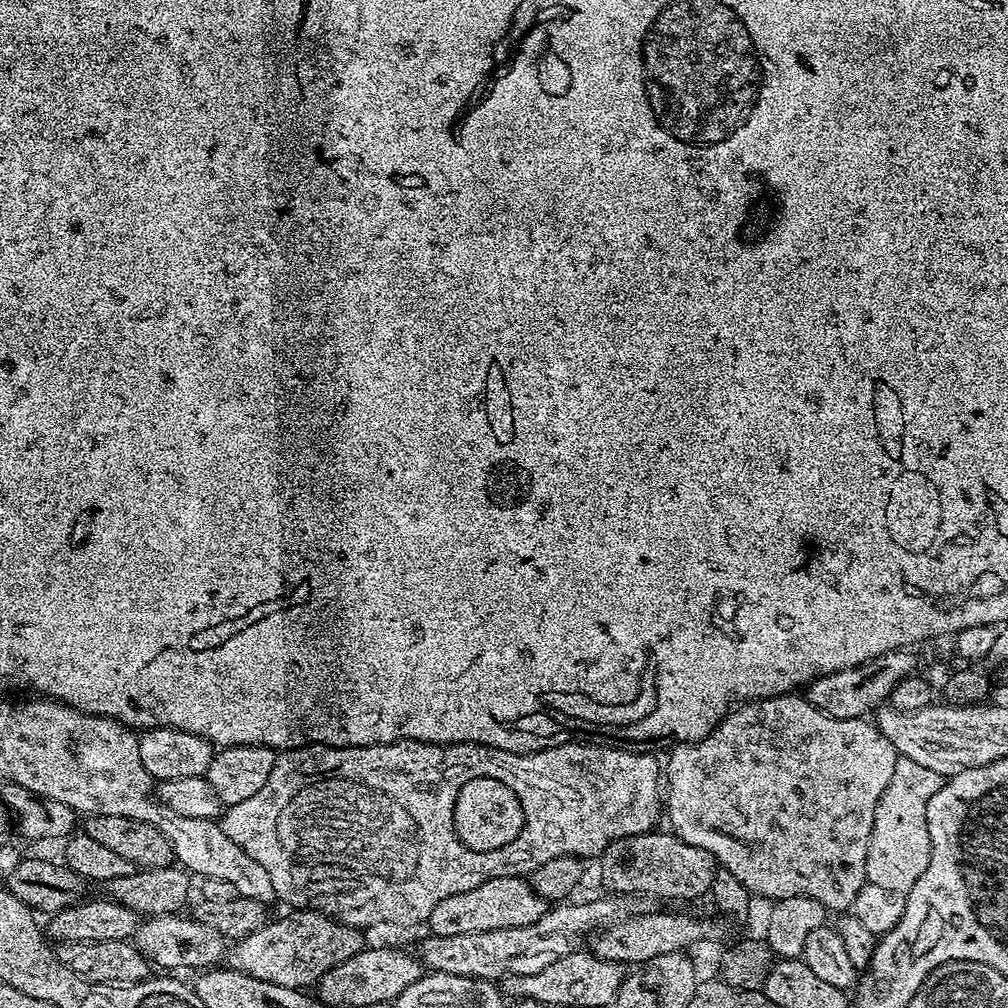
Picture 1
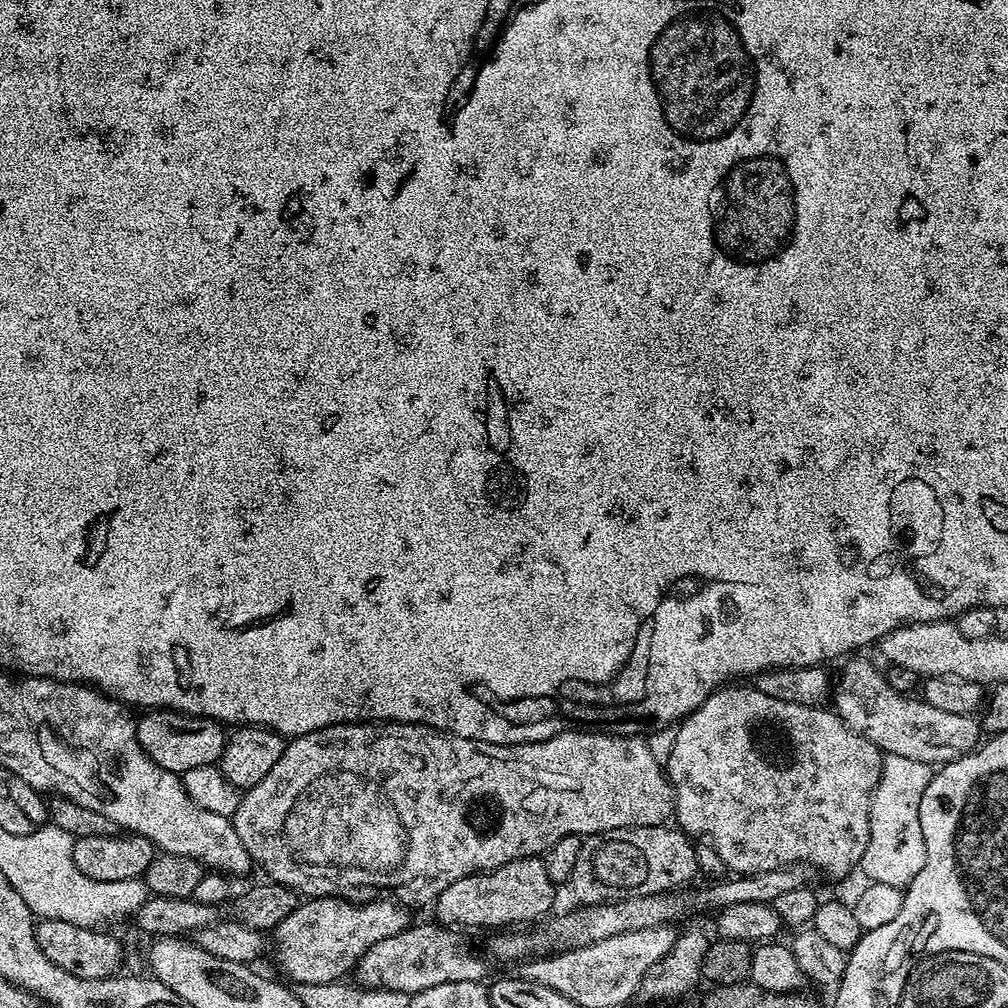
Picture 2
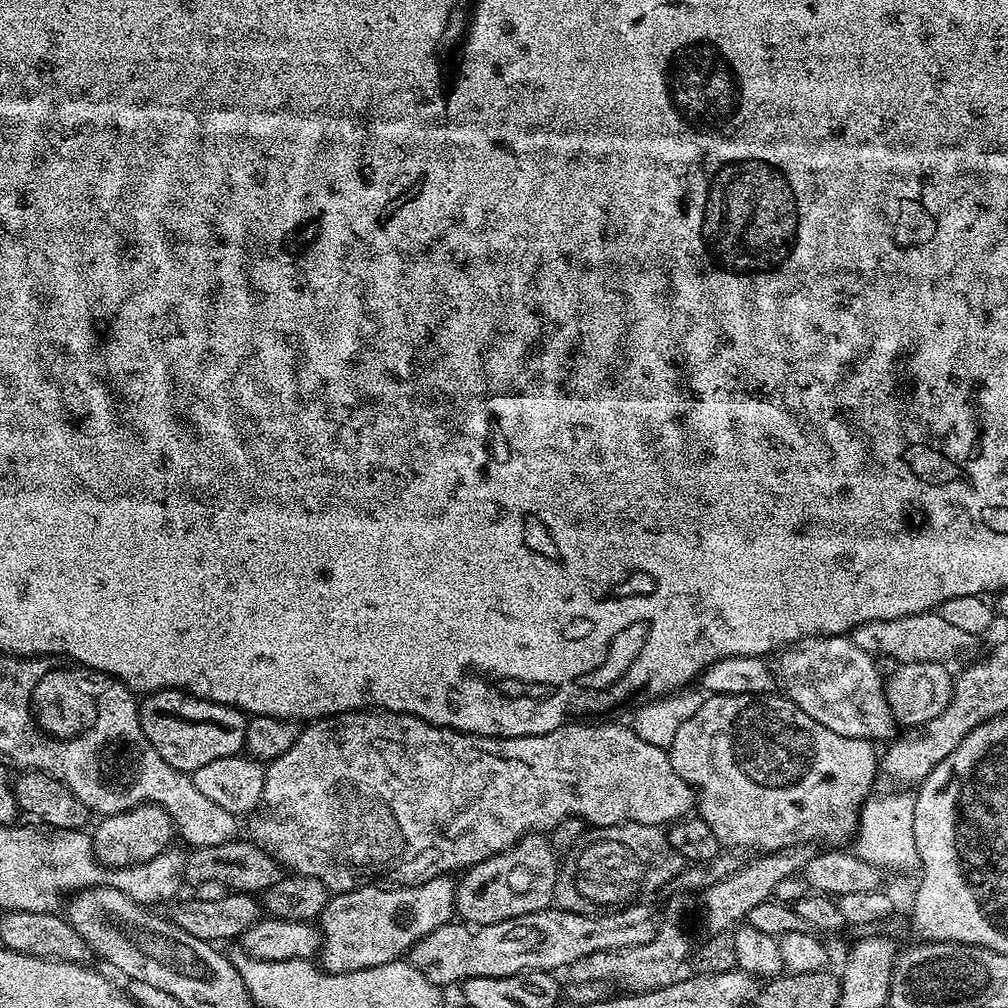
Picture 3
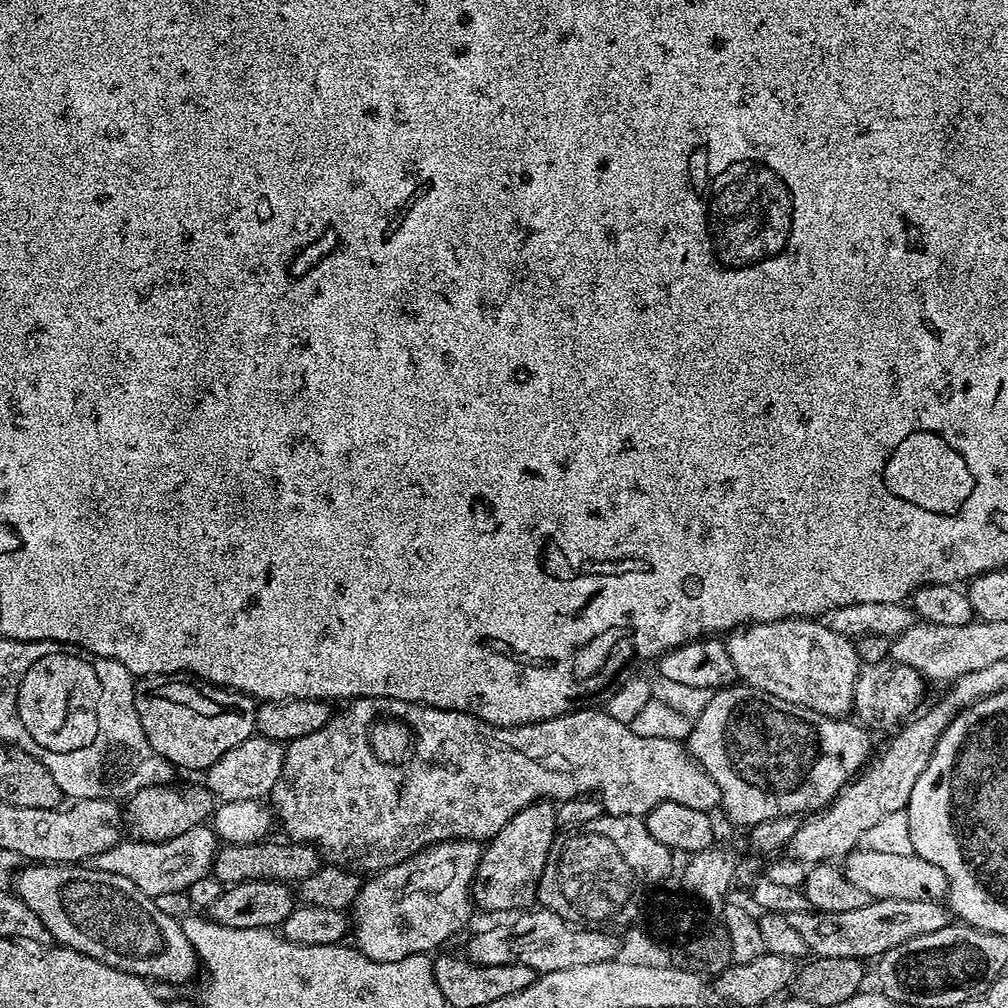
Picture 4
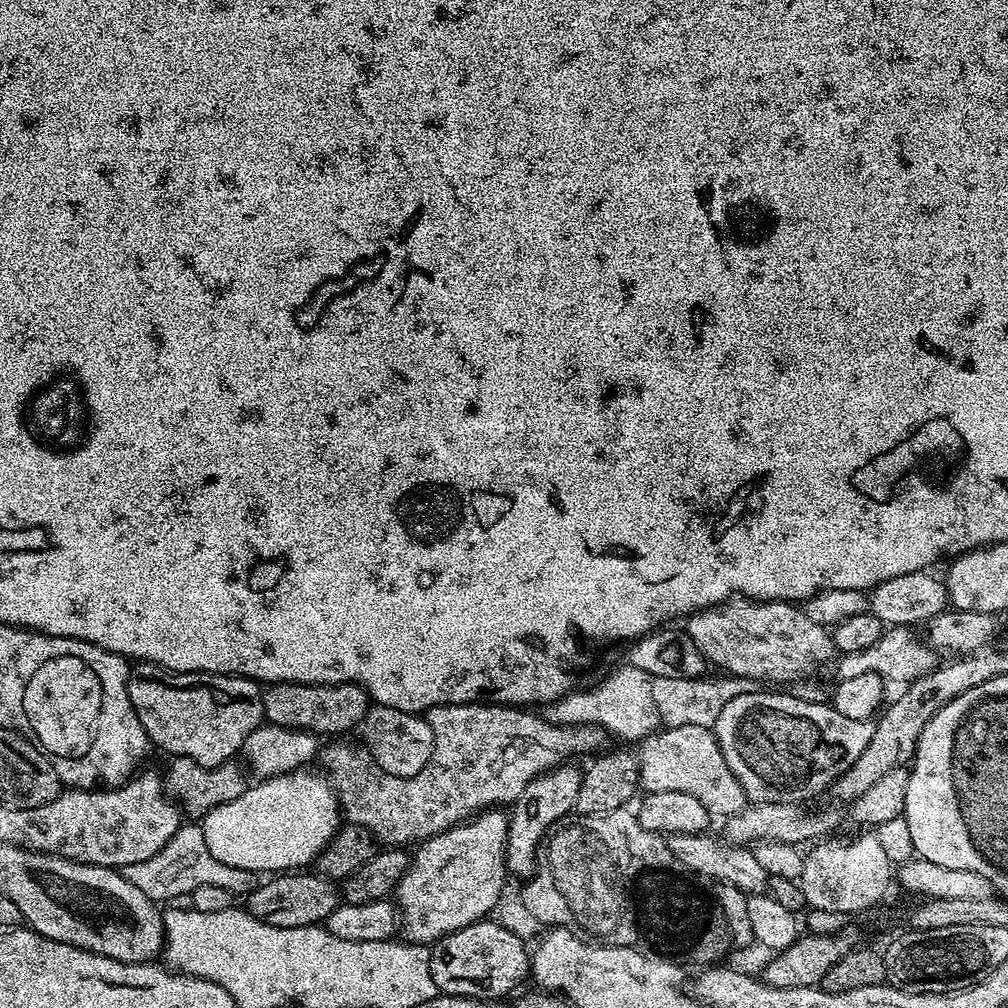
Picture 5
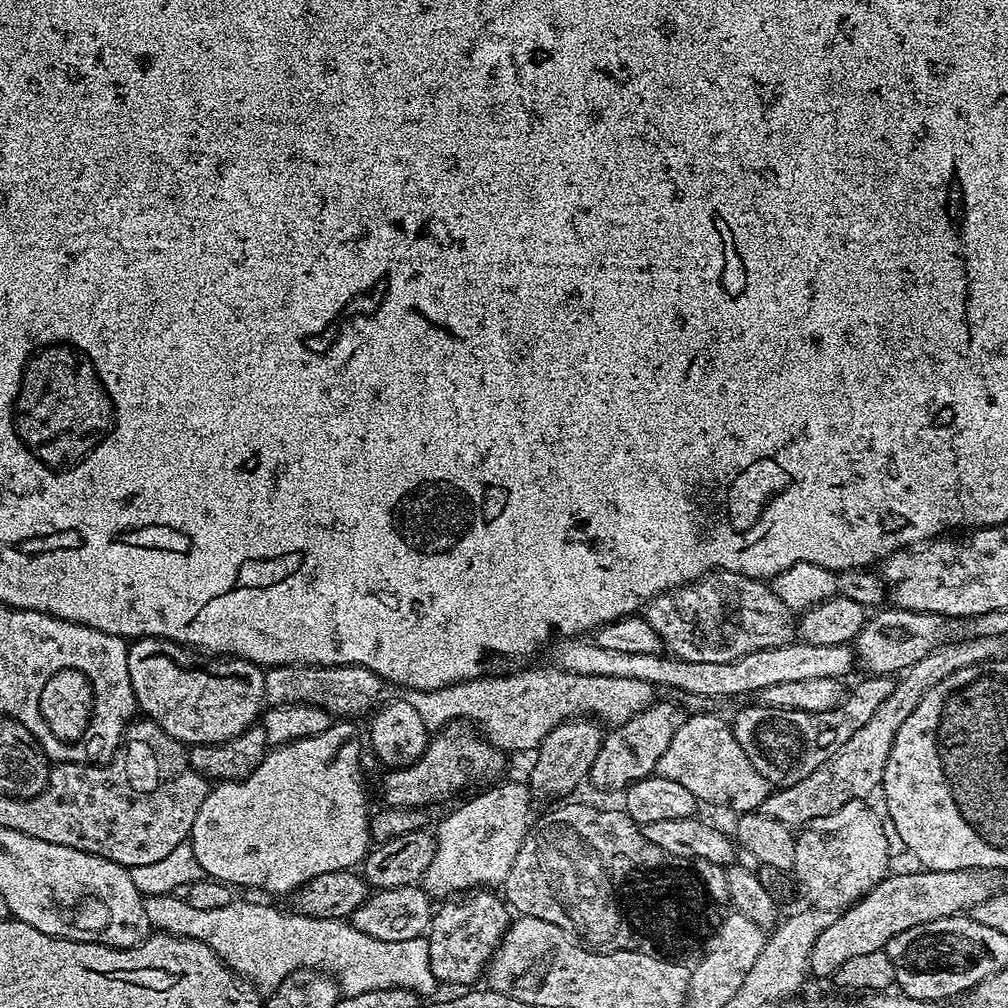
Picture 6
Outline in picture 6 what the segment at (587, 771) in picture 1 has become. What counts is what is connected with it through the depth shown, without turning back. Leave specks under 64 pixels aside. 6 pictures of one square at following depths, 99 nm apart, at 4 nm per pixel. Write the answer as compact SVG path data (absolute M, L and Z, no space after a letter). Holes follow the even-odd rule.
M689 715L671 739L669 749L659 758L655 775L686 786L697 801L733 808L736 814L759 810L770 793L768 780L750 762L732 732L732 724L720 716ZM456 719L429 739L428 748L419 761L387 773L383 803L390 808L428 808L440 804L471 784L484 786L495 781L499 777L496 775L504 768L504 758L505 753L485 739L471 723Z

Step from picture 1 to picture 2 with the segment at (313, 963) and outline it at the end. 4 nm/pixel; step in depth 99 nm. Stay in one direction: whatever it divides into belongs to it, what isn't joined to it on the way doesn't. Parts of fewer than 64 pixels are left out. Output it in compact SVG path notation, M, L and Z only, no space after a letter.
M318 896L297 903L296 909L274 930L279 975L289 976L284 978L296 986L343 981L347 977L344 975L355 969L357 962L376 942L409 928L407 907L388 898L369 900L372 900L369 904L352 904L356 902L348 898Z

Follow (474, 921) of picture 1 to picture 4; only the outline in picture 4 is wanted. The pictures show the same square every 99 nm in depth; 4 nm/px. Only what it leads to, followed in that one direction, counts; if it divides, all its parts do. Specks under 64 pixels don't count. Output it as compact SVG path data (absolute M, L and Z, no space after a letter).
M537 802L518 810L498 834L487 841L486 847L480 853L478 870L472 883L472 903L484 912L512 912L519 913L528 910L537 903L536 891L538 882L542 878L542 870L546 870L546 858L550 854L550 846L556 841L558 825L556 821L557 809L548 802Z

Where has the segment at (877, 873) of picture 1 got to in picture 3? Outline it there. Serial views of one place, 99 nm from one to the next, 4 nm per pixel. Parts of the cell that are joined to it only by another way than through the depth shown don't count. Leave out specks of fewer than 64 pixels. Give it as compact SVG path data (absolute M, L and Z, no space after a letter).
M908 790L888 792L885 796L871 795L860 809L860 823L856 825L854 851L858 858L870 862L875 868L897 868L904 872L920 863L918 846L914 842L914 806L916 797Z

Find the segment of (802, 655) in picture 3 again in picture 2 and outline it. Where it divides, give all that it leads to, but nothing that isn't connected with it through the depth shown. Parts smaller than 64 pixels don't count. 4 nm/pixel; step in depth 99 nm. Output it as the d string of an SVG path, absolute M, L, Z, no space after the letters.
M849 659L840 672L840 681L834 684L834 711L840 721L851 732L874 742L881 753L902 754L902 758L914 758L914 762L926 762L933 766L943 766L952 760L962 758L968 752L976 751L982 740L982 724L975 715L950 714L946 710L938 710L938 706L930 706L922 698L914 699L911 695L900 695L898 690L887 682L885 673L868 660Z

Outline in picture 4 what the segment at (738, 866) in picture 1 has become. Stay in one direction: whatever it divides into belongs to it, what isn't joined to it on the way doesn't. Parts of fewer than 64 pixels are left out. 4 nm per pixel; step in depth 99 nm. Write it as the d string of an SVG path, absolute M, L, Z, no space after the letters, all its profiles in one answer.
M733 686L731 688L719 689L713 693L706 708L694 720L692 732L686 739L686 747L689 756L702 766L702 770L706 770L706 774L710 774L710 778L714 778L714 782L720 791L720 804L722 809L724 808L725 814L736 824L751 826L788 815L803 817L805 814L815 814L827 808L844 791L845 786L848 785L853 777L869 763L870 757L873 755L871 738L873 739L859 723L853 722L851 719L823 716L814 710L806 710L802 706L794 706L790 702L782 702L782 698L774 698L774 694L766 694L757 688Z

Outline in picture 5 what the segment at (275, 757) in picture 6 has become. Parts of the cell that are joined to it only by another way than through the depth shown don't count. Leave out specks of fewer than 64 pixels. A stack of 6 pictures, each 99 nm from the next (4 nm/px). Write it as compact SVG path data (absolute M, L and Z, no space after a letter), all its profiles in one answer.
M303 766L281 776L261 779L248 787L241 796L234 798L234 802L226 802L207 812L202 818L202 827L210 854L214 854L218 862L226 862L226 866L257 874L288 874L308 866L311 860L313 863L320 851L336 837L342 824L342 813L336 791L332 789L332 781L327 775L320 773L319 776L316 772L307 771L310 770Z

